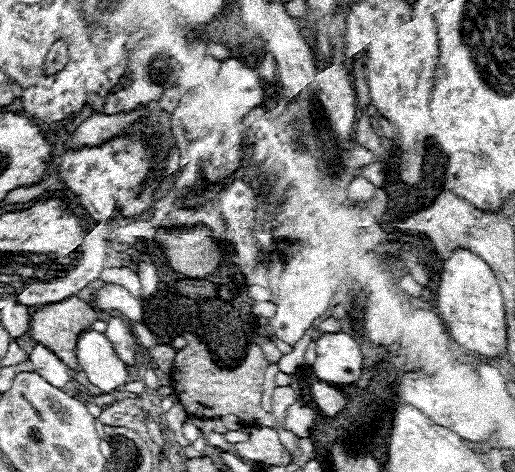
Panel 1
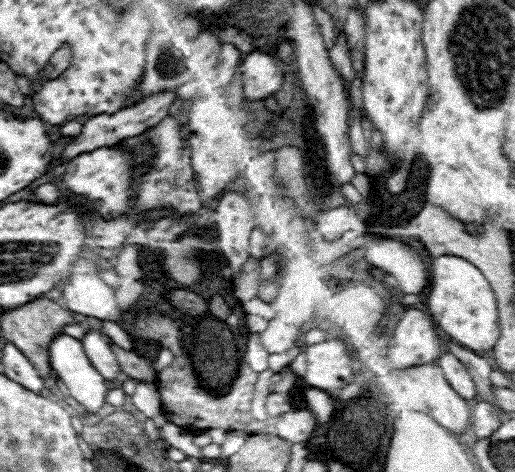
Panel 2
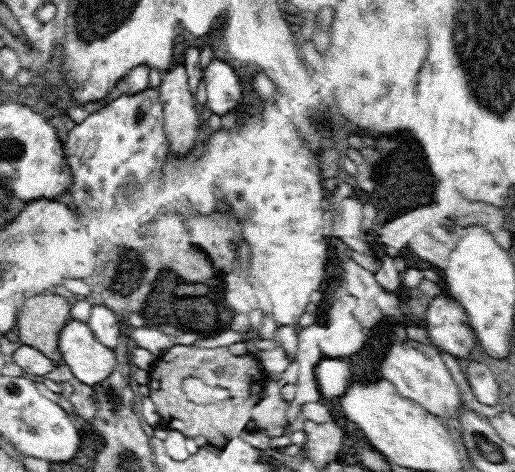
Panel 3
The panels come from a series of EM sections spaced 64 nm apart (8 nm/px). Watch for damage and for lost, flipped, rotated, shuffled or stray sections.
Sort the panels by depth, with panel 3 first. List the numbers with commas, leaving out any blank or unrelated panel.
3, 1, 2

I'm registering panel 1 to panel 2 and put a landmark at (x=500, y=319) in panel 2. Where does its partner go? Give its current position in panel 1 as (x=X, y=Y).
(x=508, y=324)

